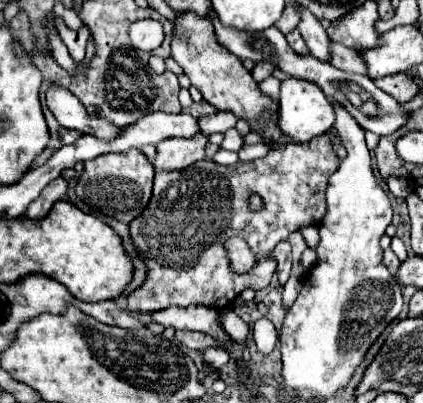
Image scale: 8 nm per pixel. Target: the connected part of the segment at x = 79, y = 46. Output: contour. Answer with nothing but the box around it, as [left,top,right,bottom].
[57,16,89,62]

